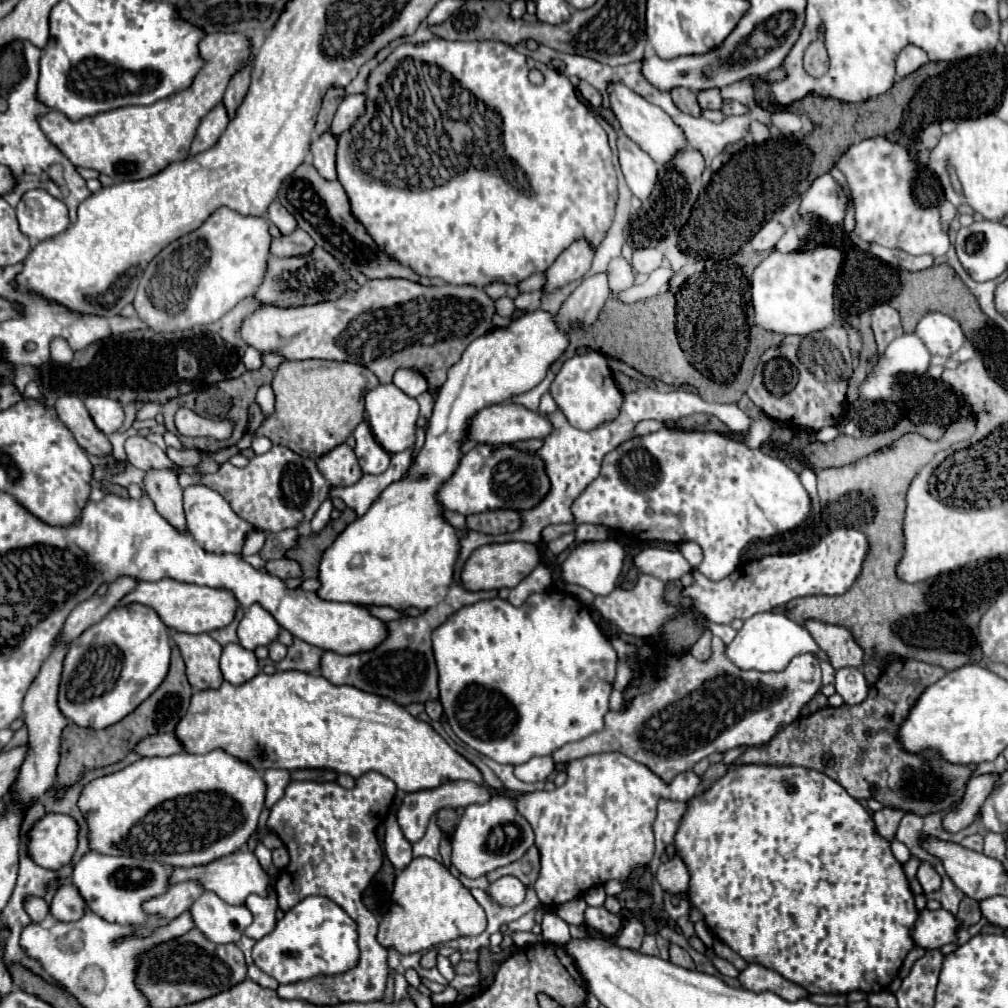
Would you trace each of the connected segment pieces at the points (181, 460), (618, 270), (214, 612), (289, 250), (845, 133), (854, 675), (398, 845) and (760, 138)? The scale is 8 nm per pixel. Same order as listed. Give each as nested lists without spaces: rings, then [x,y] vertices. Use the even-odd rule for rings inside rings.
[[[168,447],[166,449],[166,455],[180,467],[194,467],[198,461],[200,461],[200,453],[196,449],[184,449],[184,451],[178,451],[178,449],[172,449]]]
[[[616,257],[616,259],[610,261],[610,265],[608,265],[608,281],[610,281],[610,289],[614,293],[632,287],[634,279],[636,279],[634,271],[632,271],[630,263],[624,257]]]
[[[160,579],[160,581],[140,581],[134,591],[124,595],[118,601],[118,607],[126,607],[132,603],[140,603],[152,607],[166,627],[174,633],[210,633],[214,629],[226,627],[234,619],[234,611],[238,609],[236,599],[226,589],[212,589],[200,587],[190,583],[180,583],[174,579]]]
[[[296,229],[294,233],[290,235],[280,235],[280,237],[274,237],[272,243],[270,243],[270,255],[276,255],[276,257],[292,257],[292,255],[306,255],[312,251],[316,243],[312,241],[312,237],[302,231],[302,229]]]
[[[928,63],[928,65],[920,67],[916,73],[896,81],[894,87],[886,95],[874,97],[874,99],[870,99],[866,103],[840,103],[836,99],[824,99],[824,97],[818,97],[818,95],[808,95],[808,97],[792,103],[788,107],[788,111],[810,117],[810,121],[814,121],[814,133],[810,133],[810,137],[806,137],[806,141],[802,141],[812,151],[812,157],[814,157],[808,181],[814,181],[816,177],[830,171],[834,167],[834,163],[838,161],[838,157],[850,145],[854,145],[854,143],[858,143],[862,139],[890,135],[890,129],[894,129],[894,125],[900,125],[902,111],[908,105],[908,101],[912,99],[912,95],[916,93],[916,89],[920,87],[920,83],[926,77],[934,75],[934,71],[938,71],[936,65],[938,63]],[[826,145],[828,145],[828,151],[826,151]],[[826,155],[828,155],[828,169],[826,169]]]
[[[858,667],[838,669],[836,681],[838,681],[838,695],[844,699],[844,703],[856,705],[866,699],[868,687],[866,687],[866,679]]]
[[[390,815],[386,819],[386,833],[384,833],[384,851],[396,871],[402,871],[412,861],[412,843],[402,837],[402,829],[396,823],[396,817]]]
[[[752,121],[750,129],[748,129],[748,135],[754,143],[764,143],[764,141],[770,139],[770,129],[760,121]]]

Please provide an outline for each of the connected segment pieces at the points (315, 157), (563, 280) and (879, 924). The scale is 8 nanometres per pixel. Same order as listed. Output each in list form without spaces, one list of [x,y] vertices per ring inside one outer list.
[[[330,133],[318,135],[310,145],[310,153],[312,165],[318,169],[318,173],[324,179],[336,179],[336,137]]]
[[[578,239],[574,241],[574,245],[570,245],[560,257],[558,261],[554,261],[554,265],[546,271],[548,283],[544,285],[544,291],[556,291],[562,285],[566,285],[568,281],[576,281],[582,279],[594,259],[594,247],[590,245],[588,239]]]
[[[732,765],[728,767],[724,777],[714,781],[702,793],[694,795],[686,805],[686,813],[674,835],[674,847],[676,855],[690,871],[690,903],[704,915],[704,921],[716,939],[724,941],[746,963],[758,963],[766,969],[774,969],[788,981],[804,987],[808,993],[846,995],[856,989],[864,993],[880,993],[888,989],[892,979],[898,975],[898,969],[908,951],[914,949],[910,929],[918,919],[918,911],[914,907],[914,895],[910,891],[904,869],[894,859],[890,843],[876,831],[872,815],[854,797],[850,797],[846,789],[842,789],[842,785],[838,785],[824,773],[798,765]]]

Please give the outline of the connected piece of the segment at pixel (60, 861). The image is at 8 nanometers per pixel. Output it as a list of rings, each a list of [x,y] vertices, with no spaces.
[[[46,813],[26,833],[26,853],[36,865],[58,871],[70,863],[76,849],[76,835],[78,825],[72,817]]]

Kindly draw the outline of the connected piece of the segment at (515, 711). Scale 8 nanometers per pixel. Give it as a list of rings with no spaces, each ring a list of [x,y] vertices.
[[[552,591],[532,593],[520,607],[510,605],[510,601],[500,599],[500,597],[488,599],[488,601],[478,601],[474,605],[466,605],[458,613],[450,615],[432,633],[432,649],[434,649],[434,657],[436,657],[436,665],[438,665],[438,675],[440,675],[440,681],[438,681],[440,703],[444,707],[448,725],[468,747],[476,749],[478,753],[482,753],[498,763],[520,765],[520,763],[526,763],[528,759],[532,759],[534,755],[552,755],[562,745],[580,741],[580,739],[588,737],[590,733],[600,731],[604,725],[604,715],[608,713],[608,697],[610,697],[612,683],[616,677],[618,655],[616,655],[614,647],[610,645],[610,641],[602,635],[598,625],[592,621],[588,609],[582,603],[578,603],[572,595],[562,595],[562,593],[552,593]]]

